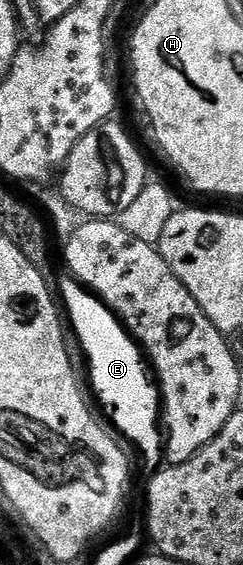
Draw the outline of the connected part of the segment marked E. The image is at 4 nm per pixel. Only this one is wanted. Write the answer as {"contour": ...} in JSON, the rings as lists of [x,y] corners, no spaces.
{"contour":[[[90,300],[94,301],[82,301],[75,307],[74,329],[90,360],[90,381],[94,384],[94,393],[103,411],[110,416],[109,424],[114,424],[132,444],[138,445],[148,464],[161,466],[164,437],[160,432],[160,393],[148,372],[143,350],[101,300]]]}

